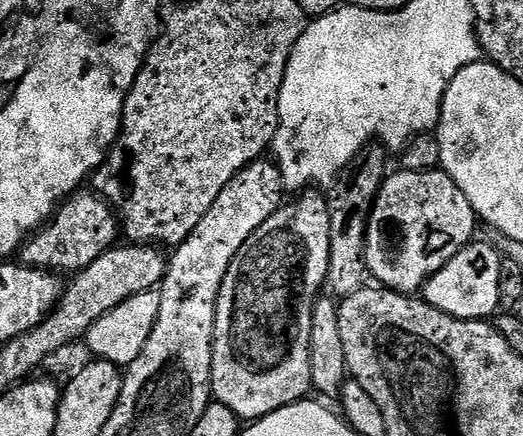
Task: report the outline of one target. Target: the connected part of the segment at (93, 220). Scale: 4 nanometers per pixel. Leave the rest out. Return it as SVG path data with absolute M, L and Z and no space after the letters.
M85 192L66 197L57 212L26 240L19 250L20 264L30 269L48 269L58 275L76 275L118 244L119 217L113 206L96 192Z

